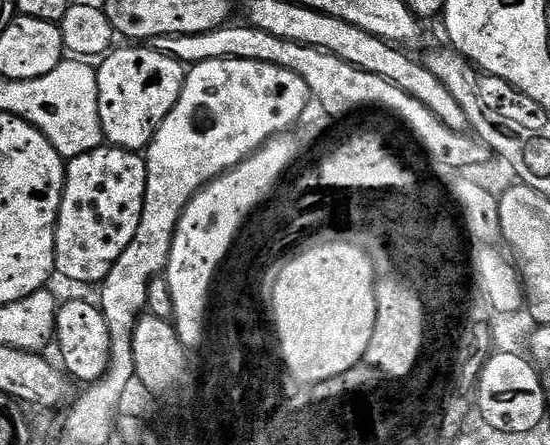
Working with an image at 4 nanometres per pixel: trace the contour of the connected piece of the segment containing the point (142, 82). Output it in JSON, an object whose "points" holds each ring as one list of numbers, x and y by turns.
{"points":[[125,44,122,50,117,48,104,55,96,71,99,120,105,133,105,142,121,150,144,151,159,124,163,124,167,112,175,108,183,92,186,67,148,45]]}

